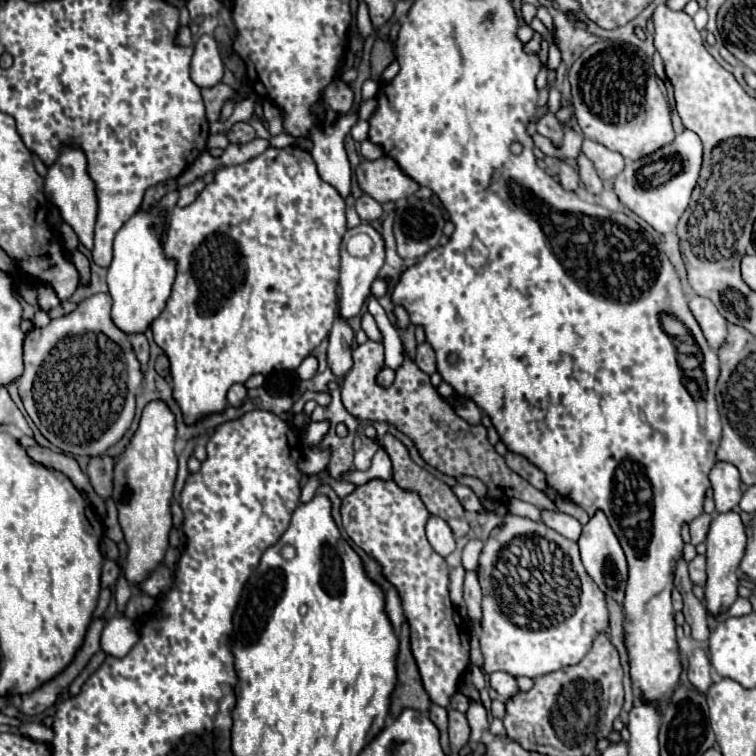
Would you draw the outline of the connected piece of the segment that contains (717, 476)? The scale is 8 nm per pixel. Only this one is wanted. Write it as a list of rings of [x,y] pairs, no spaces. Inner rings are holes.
[[[717,462],[709,472],[713,498],[715,498],[715,512],[723,514],[739,506],[741,500],[741,480],[739,472],[733,464]]]

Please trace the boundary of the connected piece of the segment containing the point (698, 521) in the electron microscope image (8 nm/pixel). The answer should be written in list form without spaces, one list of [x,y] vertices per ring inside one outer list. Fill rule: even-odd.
[[[703,512],[701,516],[697,516],[697,518],[689,524],[689,528],[691,528],[691,544],[705,542],[707,532],[709,532],[709,526],[711,526],[711,520],[713,520],[713,516]]]

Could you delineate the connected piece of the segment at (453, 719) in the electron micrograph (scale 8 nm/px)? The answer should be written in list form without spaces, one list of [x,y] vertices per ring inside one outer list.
[[[449,708],[449,740],[451,740],[451,750],[459,752],[471,736],[471,728],[467,724],[465,714]]]

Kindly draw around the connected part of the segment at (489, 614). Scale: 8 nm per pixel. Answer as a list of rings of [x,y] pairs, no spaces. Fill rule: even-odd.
[[[511,512],[505,514],[503,522],[493,528],[489,534],[481,556],[479,556],[479,570],[477,570],[481,588],[483,588],[483,620],[481,620],[481,652],[485,656],[483,670],[485,674],[503,670],[515,678],[529,676],[537,678],[549,672],[555,672],[565,666],[575,666],[583,656],[591,650],[591,644],[597,634],[603,634],[609,624],[609,610],[605,594],[599,590],[599,586],[587,576],[581,558],[579,548],[573,540],[567,540],[565,536],[559,536],[559,532],[547,528],[543,522],[533,522],[529,518],[515,516]],[[491,578],[513,578],[513,590],[507,588],[507,598],[497,594],[493,588]]]

